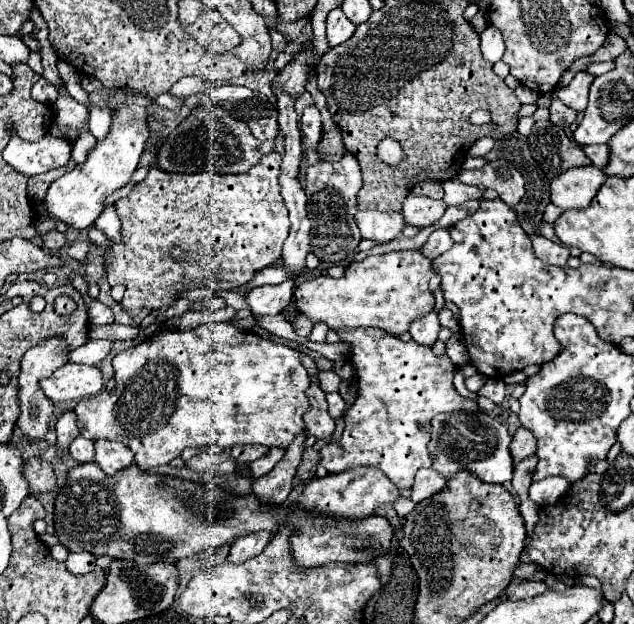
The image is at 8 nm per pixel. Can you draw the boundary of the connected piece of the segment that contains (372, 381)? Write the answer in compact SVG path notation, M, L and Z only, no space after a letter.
M340 329L340 341L350 345L348 361L354 367L354 379L358 385L356 399L352 407L344 415L344 433L338 441L328 443L320 449L322 461L320 465L326 467L328 473L344 473L354 467L376 467L384 471L384 475L398 487L410 489L414 483L414 475L420 467L430 467L432 459L428 455L428 441L430 441L430 419L438 413L452 413L452 411L478 411L476 401L464 399L452 385L454 379L454 363L448 355L436 357L430 347L422 347L414 341L402 341L394 335L388 335L380 329Z

